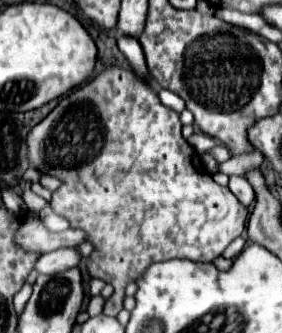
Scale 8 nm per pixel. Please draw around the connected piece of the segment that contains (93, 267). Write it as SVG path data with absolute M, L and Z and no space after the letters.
M110 66L106 68L100 76L84 82L84 86L80 88L74 88L66 98L62 98L58 102L58 106L38 124L30 130L28 134L28 156L30 156L30 162L46 172L46 174L52 174L52 176L60 176L64 180L64 184L54 192L52 200L50 200L50 206L56 214L64 216L72 228L80 228L88 234L88 240L96 246L96 250L92 252L92 256L88 258L88 272L90 276L96 276L96 278L102 278L104 282L112 284L114 286L114 294L106 300L106 306L104 306L104 314L106 316L116 316L124 306L124 288L138 276L144 274L144 270L152 264L152 262L160 262L160 260L172 260L172 258L190 258L194 262L212 262L216 256L220 256L226 246L242 234L242 230L246 228L246 218L248 218L248 208L226 188L226 186L218 186L210 172L206 172L204 164L202 164L202 158L198 156L198 152L182 138L180 134L182 130L182 124L180 124L180 118L174 110L162 106L162 102L158 100L158 94L154 92L152 86L148 86L146 82L142 82L130 68L120 68L120 66Z

